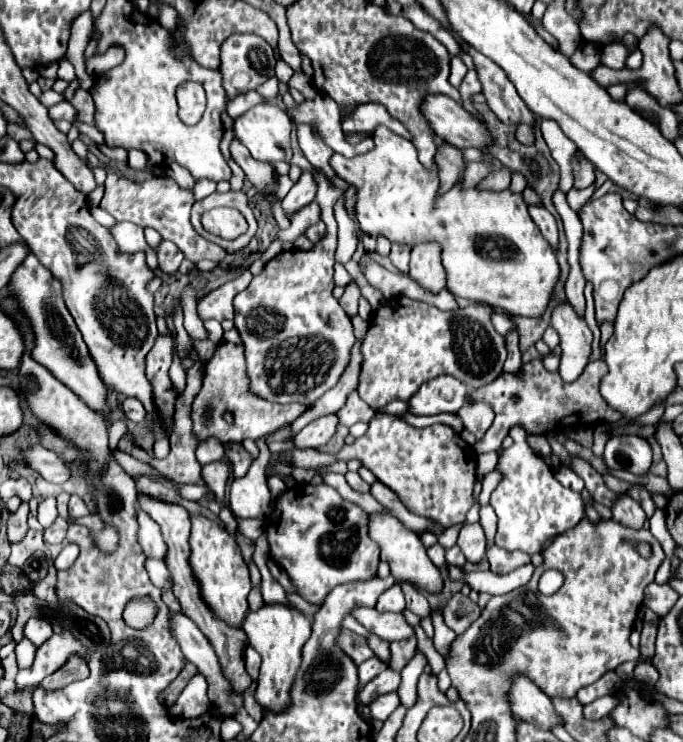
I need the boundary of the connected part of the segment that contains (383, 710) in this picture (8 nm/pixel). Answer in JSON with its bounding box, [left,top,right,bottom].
[369,692,399,722]

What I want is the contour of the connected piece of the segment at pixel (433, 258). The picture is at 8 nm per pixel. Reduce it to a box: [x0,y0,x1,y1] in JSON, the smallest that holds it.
[409,242,445,292]

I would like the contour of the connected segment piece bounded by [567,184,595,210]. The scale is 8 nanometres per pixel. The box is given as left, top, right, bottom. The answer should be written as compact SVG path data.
M591 184L591 186L583 188L583 190L575 190L575 188L571 188L571 190L567 192L567 200L569 200L569 206L571 206L573 210L579 210L581 206L585 206L585 204L587 204L587 200L591 198L593 190L595 190L595 184Z

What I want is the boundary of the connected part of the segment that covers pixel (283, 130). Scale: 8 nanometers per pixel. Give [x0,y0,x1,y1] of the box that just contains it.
[233,104,291,162]

